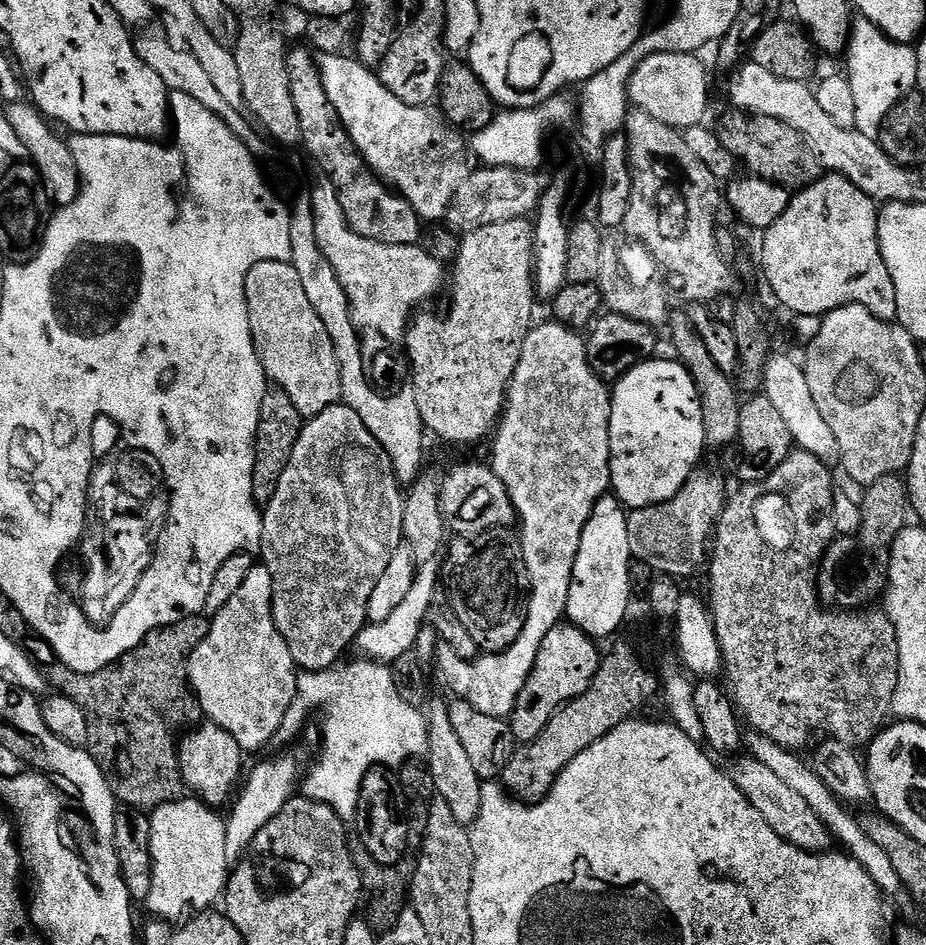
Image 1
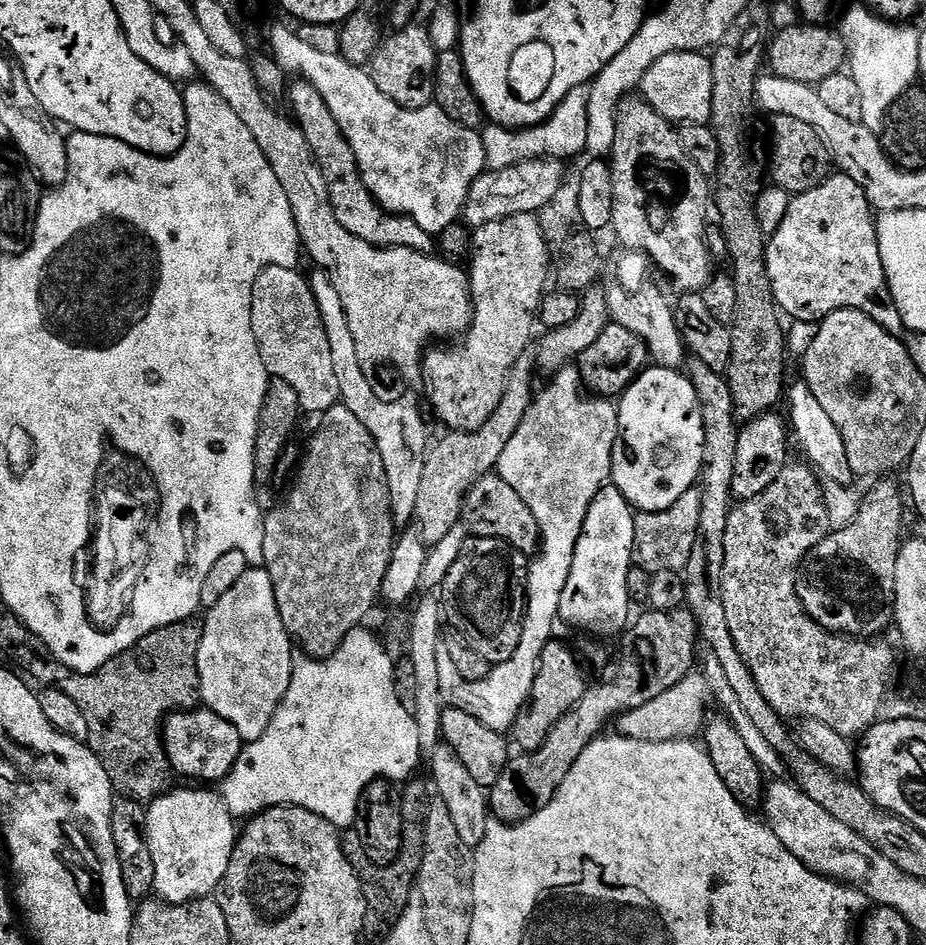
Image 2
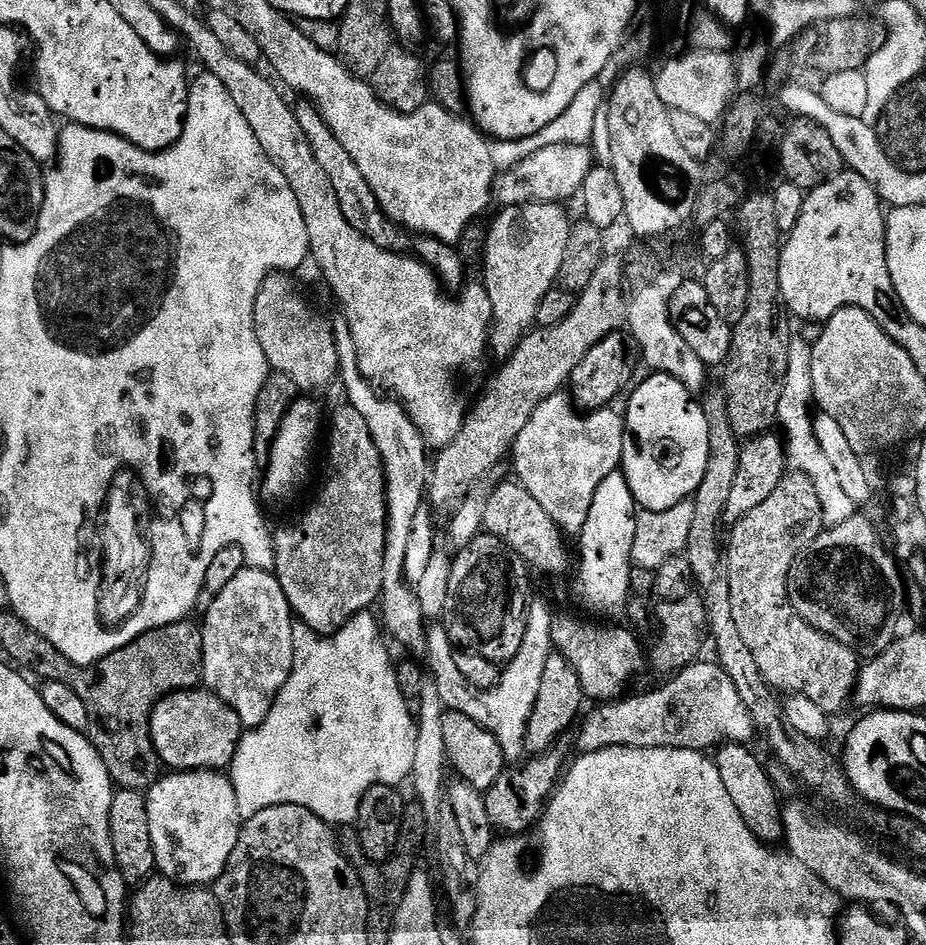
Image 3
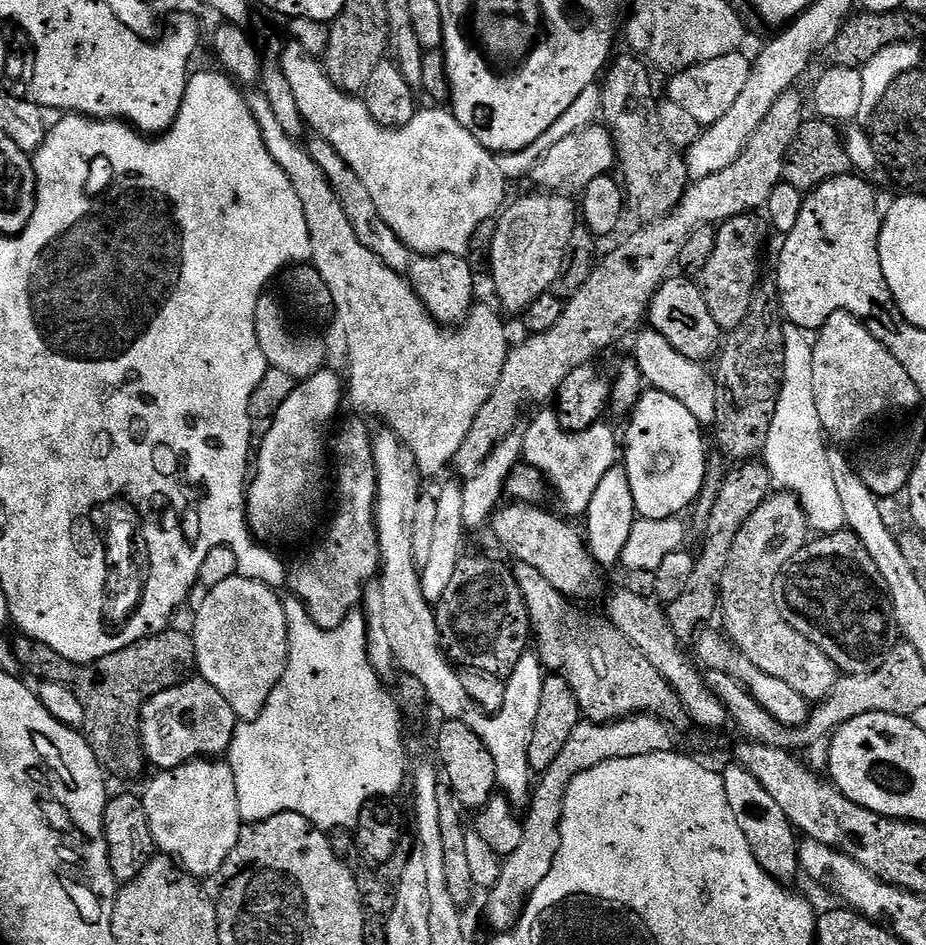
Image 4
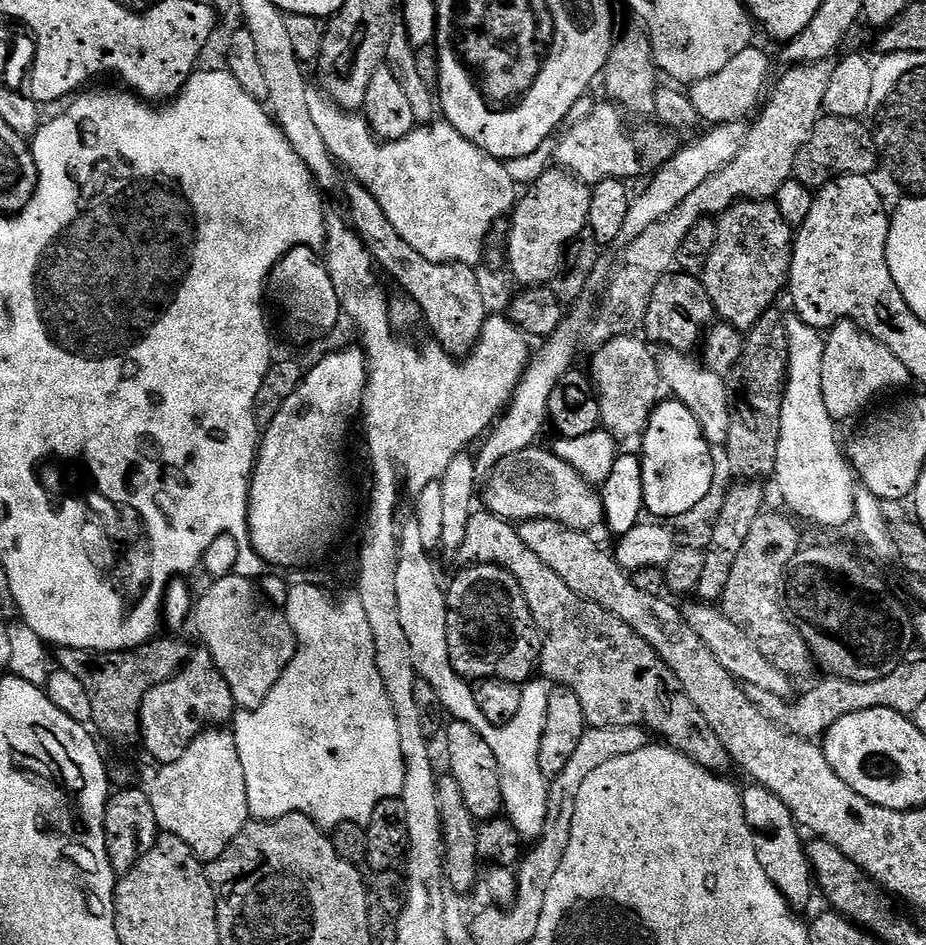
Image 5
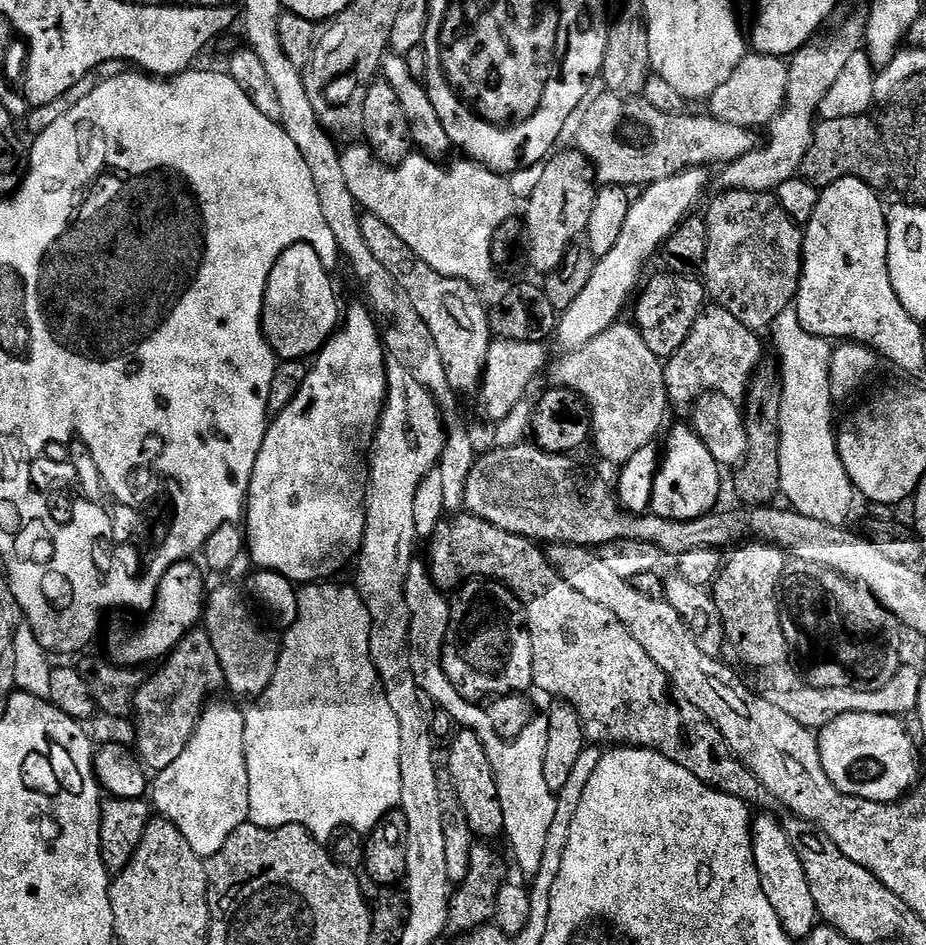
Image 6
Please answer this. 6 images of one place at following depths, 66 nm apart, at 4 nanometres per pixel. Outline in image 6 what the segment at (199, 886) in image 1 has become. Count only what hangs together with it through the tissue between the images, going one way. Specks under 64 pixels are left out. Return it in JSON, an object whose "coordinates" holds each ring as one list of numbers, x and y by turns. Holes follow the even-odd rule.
{"coordinates":[[209,703,200,713,186,750,170,766,155,773,150,800,163,819,178,826,194,854,201,858,218,854,226,846,226,838,238,826,249,823,250,774,246,770,244,712,232,704]]}

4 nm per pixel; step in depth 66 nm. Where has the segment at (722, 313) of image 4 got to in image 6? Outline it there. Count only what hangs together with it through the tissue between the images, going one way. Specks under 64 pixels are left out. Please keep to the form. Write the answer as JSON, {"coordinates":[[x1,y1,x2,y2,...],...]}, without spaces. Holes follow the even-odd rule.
{"coordinates":[[727,189,719,193,710,204,708,210,704,212,705,224,707,226,707,250,706,262,702,269,702,283,705,287,707,297,717,306,729,311,738,319,738,322,755,332,762,332,771,327,773,321,778,318,778,314,782,314,782,310,793,307,796,295,798,294,798,286,800,285,800,275,802,274,802,266,804,265,804,233,801,225,796,224,790,218,790,214,786,214,786,210,782,210,780,203,776,201,773,193,750,192,750,191,734,191]]}

